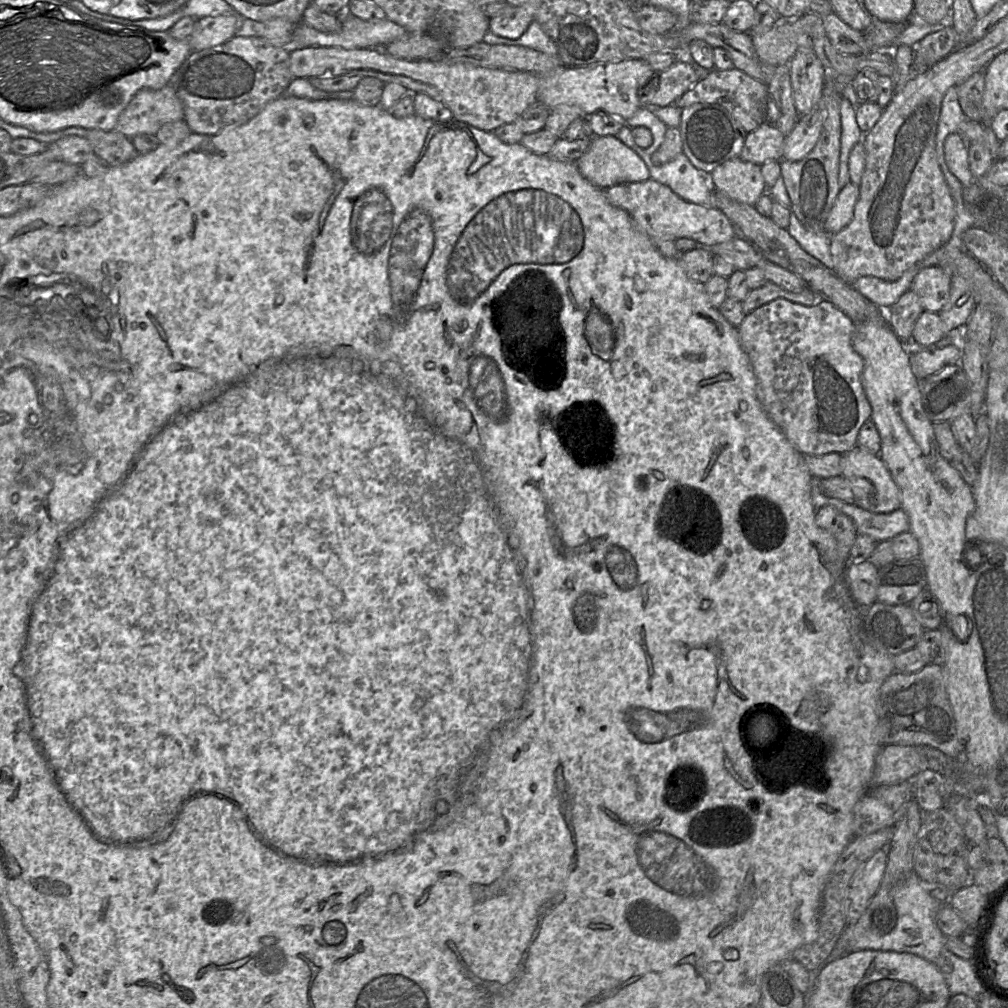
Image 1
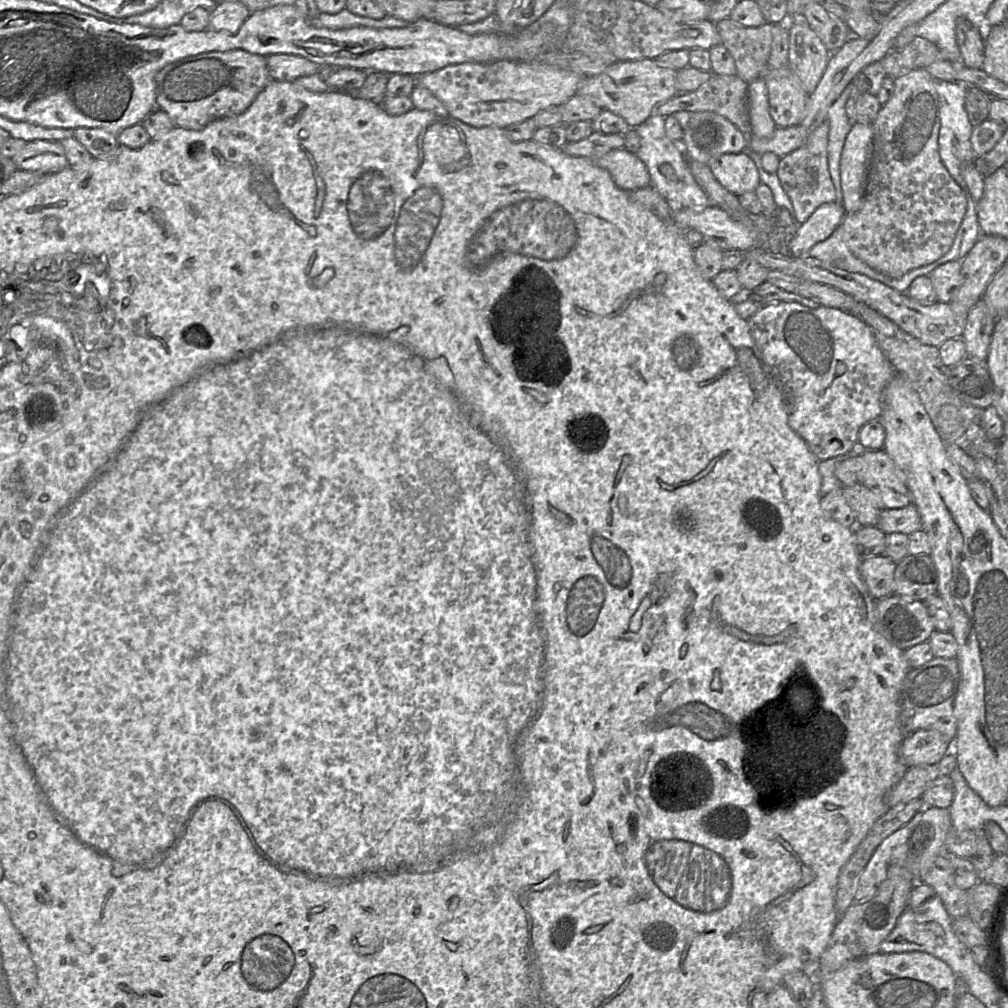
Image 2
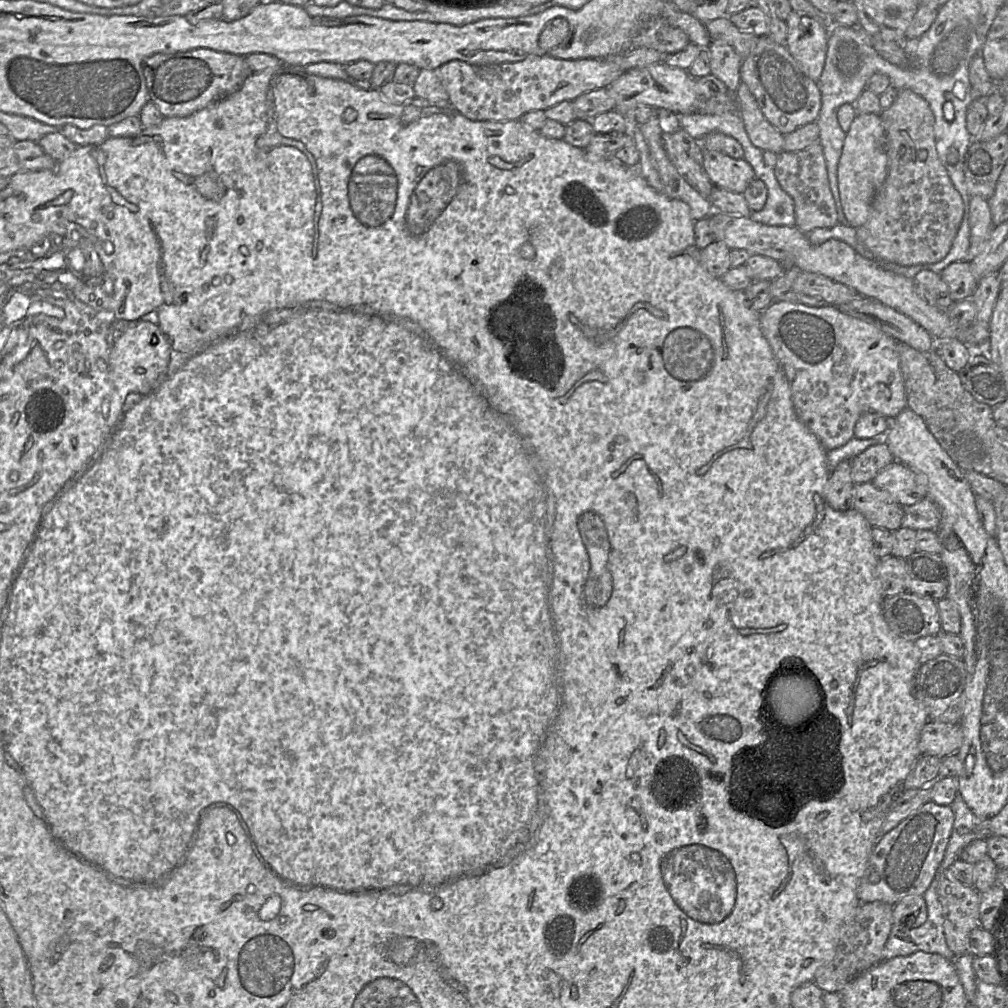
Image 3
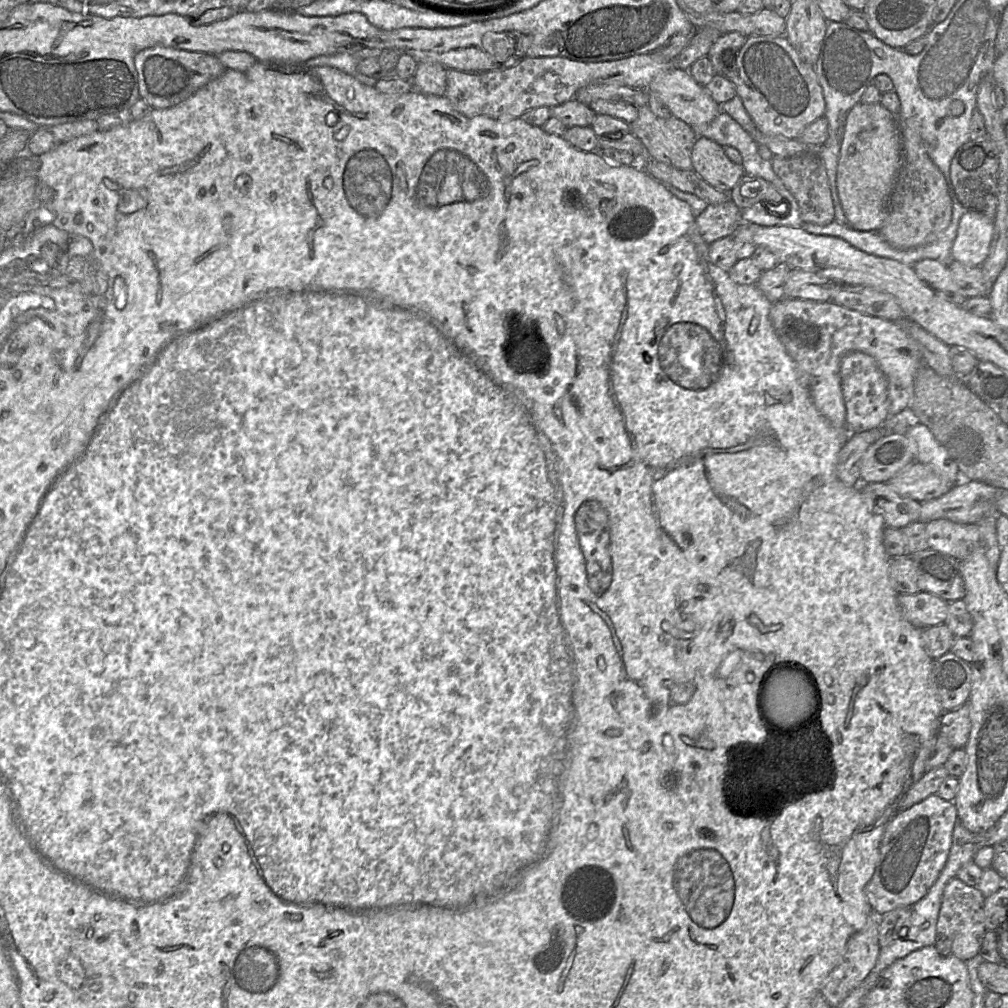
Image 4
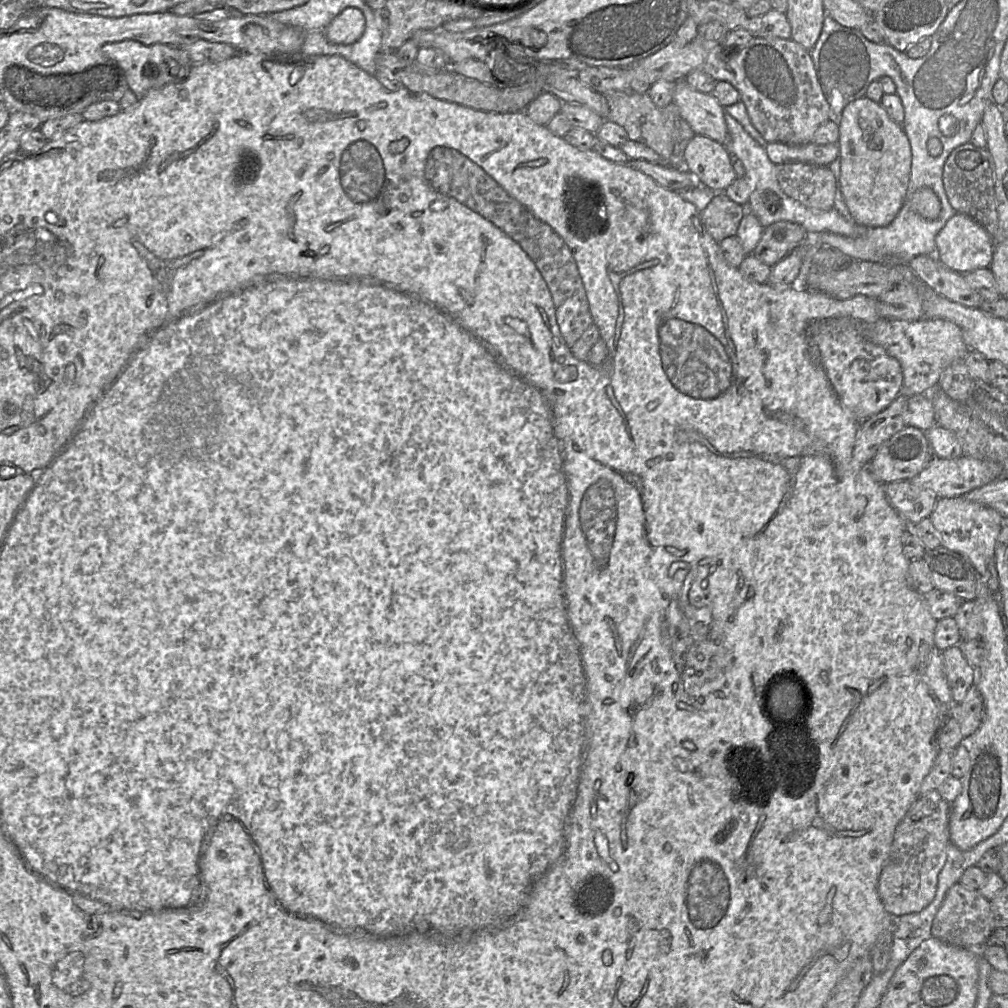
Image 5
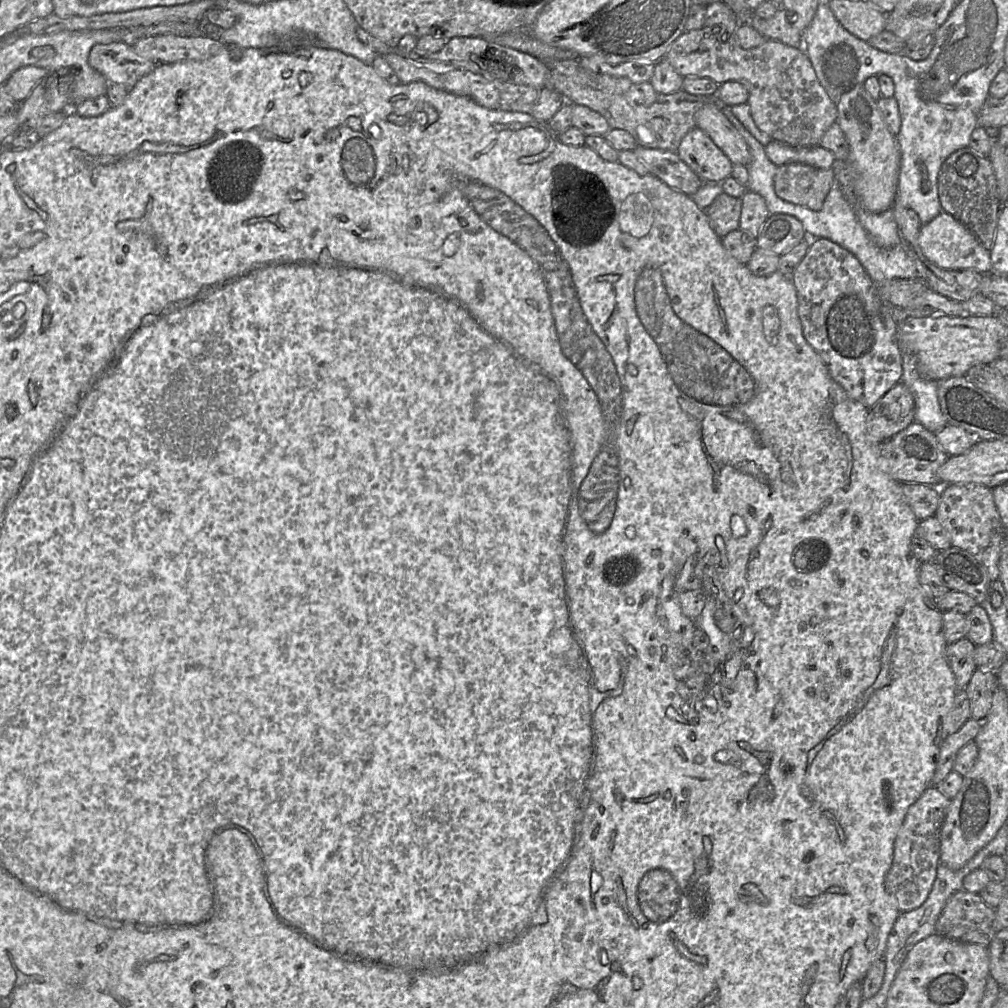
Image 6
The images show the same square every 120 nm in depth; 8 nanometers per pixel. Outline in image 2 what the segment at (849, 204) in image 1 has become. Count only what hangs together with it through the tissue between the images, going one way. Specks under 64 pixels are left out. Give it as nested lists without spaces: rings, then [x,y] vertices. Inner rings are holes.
[[[837,202],[821,205],[805,223],[794,228],[787,253],[795,258],[809,257],[810,249],[827,239],[840,226],[845,214],[843,205]]]

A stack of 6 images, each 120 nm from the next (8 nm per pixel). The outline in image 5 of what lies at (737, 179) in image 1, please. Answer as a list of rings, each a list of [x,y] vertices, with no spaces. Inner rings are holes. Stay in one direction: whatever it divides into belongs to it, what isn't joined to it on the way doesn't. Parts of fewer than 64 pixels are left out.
[[[696,134],[684,152],[684,169],[690,172],[700,185],[720,193],[736,179],[731,154],[719,142]]]

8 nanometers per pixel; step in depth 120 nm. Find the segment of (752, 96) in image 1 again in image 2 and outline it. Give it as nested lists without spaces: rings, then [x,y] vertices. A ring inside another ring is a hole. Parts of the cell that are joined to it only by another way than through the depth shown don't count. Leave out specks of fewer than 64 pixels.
[[[715,75],[701,85],[697,90],[689,93],[678,93],[673,98],[657,104],[653,114],[663,117],[679,111],[715,112],[733,123],[741,132],[749,133],[748,85],[738,75]]]

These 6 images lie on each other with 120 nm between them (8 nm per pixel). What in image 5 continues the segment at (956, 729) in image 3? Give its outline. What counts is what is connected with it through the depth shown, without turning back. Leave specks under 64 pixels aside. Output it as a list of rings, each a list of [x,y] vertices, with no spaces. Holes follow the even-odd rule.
[[[973,684],[960,704],[953,705],[951,716],[960,724],[963,741],[969,739],[982,723],[984,702],[981,693]]]

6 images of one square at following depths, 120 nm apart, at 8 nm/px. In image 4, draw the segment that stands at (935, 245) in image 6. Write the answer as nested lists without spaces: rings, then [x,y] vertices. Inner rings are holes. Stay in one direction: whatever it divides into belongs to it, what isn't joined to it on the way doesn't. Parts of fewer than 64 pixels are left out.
[[[968,210],[961,217],[951,250],[951,260],[979,267],[987,259],[994,233],[994,219]]]

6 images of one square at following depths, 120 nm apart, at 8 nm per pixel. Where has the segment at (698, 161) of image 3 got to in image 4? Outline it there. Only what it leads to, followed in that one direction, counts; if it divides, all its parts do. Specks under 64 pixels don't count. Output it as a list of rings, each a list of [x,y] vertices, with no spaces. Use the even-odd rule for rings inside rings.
[[[648,105],[638,107],[638,117],[630,124],[630,132],[638,137],[646,148],[646,156],[651,160],[663,162],[681,170],[692,169],[692,150],[698,138],[694,129],[684,121],[671,115],[669,118],[657,117]]]

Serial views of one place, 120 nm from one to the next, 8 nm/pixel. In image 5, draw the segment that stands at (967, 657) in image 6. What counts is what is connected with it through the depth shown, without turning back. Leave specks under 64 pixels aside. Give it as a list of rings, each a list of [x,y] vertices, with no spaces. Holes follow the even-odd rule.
[[[958,645],[942,651],[942,662],[953,704],[960,704],[970,687],[975,685],[978,670],[967,662]]]

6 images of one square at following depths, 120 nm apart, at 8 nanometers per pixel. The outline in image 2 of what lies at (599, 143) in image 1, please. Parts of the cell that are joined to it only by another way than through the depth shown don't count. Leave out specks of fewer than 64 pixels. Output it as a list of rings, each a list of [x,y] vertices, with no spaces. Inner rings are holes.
[[[624,148],[611,150],[593,161],[610,173],[620,189],[632,191],[650,186],[650,174],[645,164]]]

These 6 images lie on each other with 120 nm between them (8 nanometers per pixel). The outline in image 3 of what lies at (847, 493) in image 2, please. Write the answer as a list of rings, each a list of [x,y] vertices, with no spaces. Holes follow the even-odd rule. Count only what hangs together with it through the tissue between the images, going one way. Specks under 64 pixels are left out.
[[[871,482],[855,485],[852,508],[859,511],[872,527],[891,532],[901,527],[904,507],[887,491],[877,488]]]

